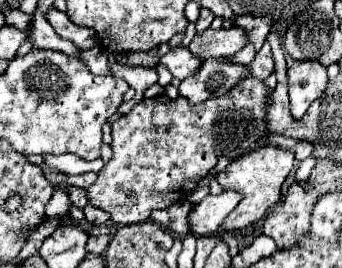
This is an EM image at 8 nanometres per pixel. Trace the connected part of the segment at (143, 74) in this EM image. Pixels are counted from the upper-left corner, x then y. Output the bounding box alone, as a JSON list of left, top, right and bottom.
[108,53,158,114]

